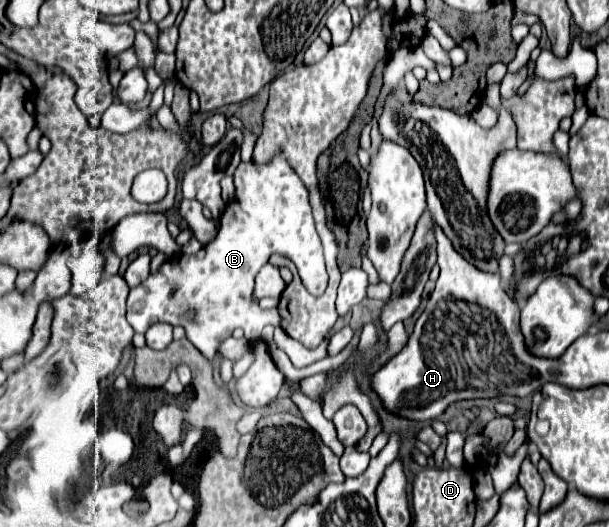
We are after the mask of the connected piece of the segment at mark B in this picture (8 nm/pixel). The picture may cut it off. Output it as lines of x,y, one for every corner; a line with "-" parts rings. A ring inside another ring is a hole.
275,155
265,165
239,163
235,171
235,199
221,213
215,239
195,255
181,253
167,259
159,275
149,275
139,287
131,289
127,297
127,323
135,333
145,333
159,321
173,327
181,325
187,339
209,361
213,361
221,341
237,327
245,331
249,341
259,339
265,325
278,327
281,321
277,307
263,310
253,301
253,279
273,253
287,255
297,265
307,291
323,295
327,271
309,195
283,155

